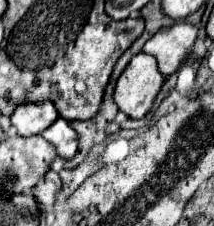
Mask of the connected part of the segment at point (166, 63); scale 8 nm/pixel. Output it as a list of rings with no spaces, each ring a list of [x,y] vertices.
[[[176,23],[160,29],[152,39],[146,41],[144,53],[156,57],[162,75],[172,75],[188,59],[198,37],[198,27],[192,23]]]

